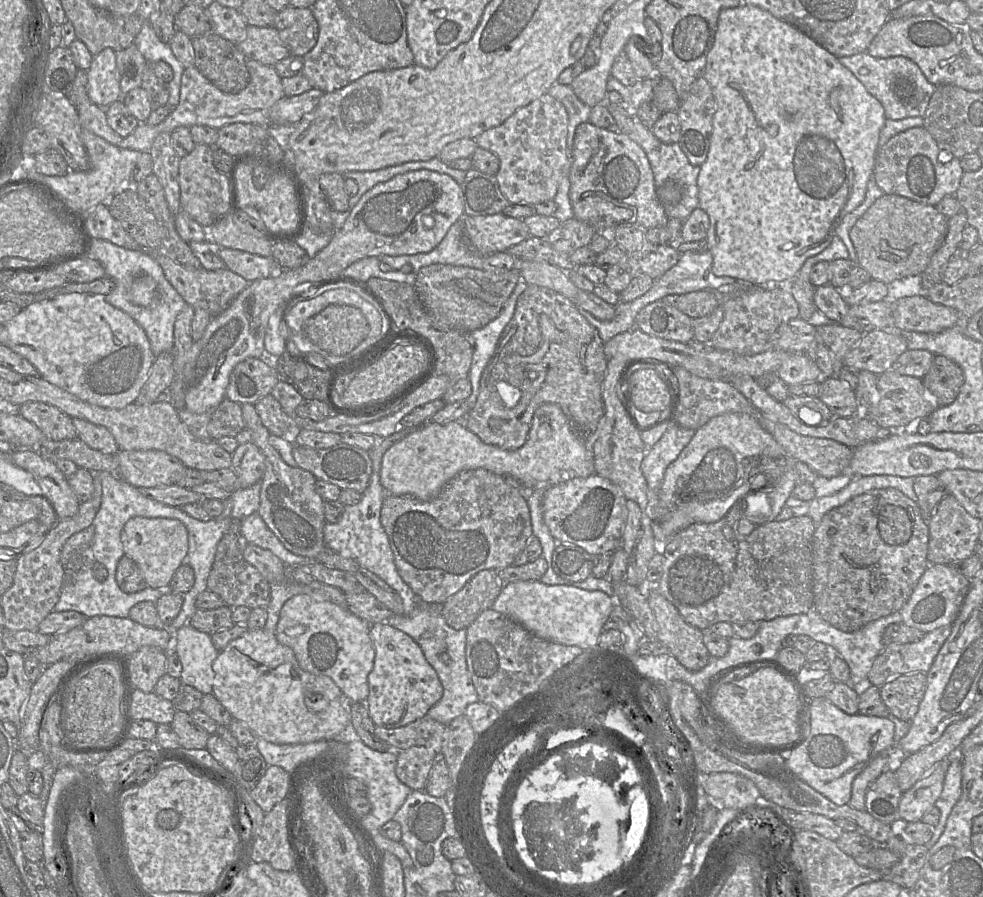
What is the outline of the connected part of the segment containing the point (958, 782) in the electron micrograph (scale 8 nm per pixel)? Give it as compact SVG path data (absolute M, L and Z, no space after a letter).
M954 755L948 759L948 767L944 778L942 792L934 804L940 811L940 819L933 829L931 839L927 844L927 848L931 848L940 838L946 826L947 818L959 800L962 793L962 762L961 759Z

